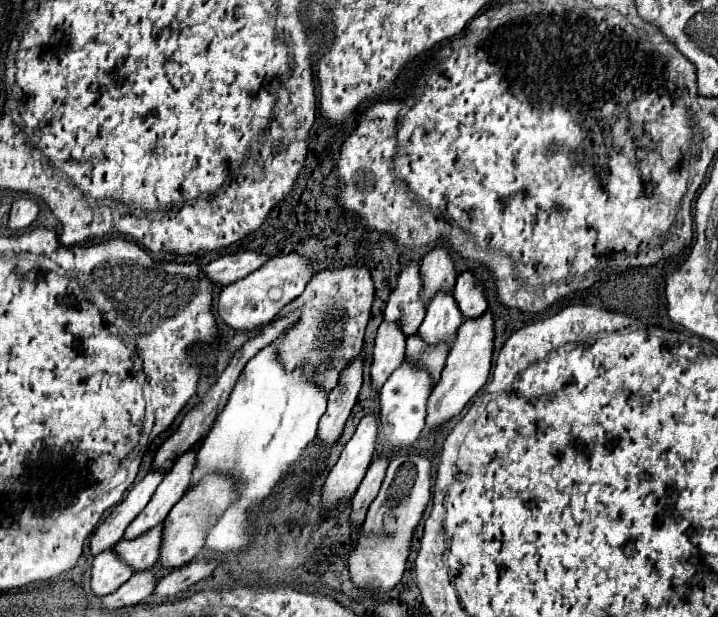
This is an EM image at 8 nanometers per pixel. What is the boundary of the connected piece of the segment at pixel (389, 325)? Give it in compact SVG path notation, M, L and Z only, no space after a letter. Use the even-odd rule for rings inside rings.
M384 321L378 327L376 335L376 347L374 347L374 361L372 361L372 385L374 389L382 389L388 375L400 365L400 359L404 359L406 351L406 335L402 331L402 325L396 321Z

